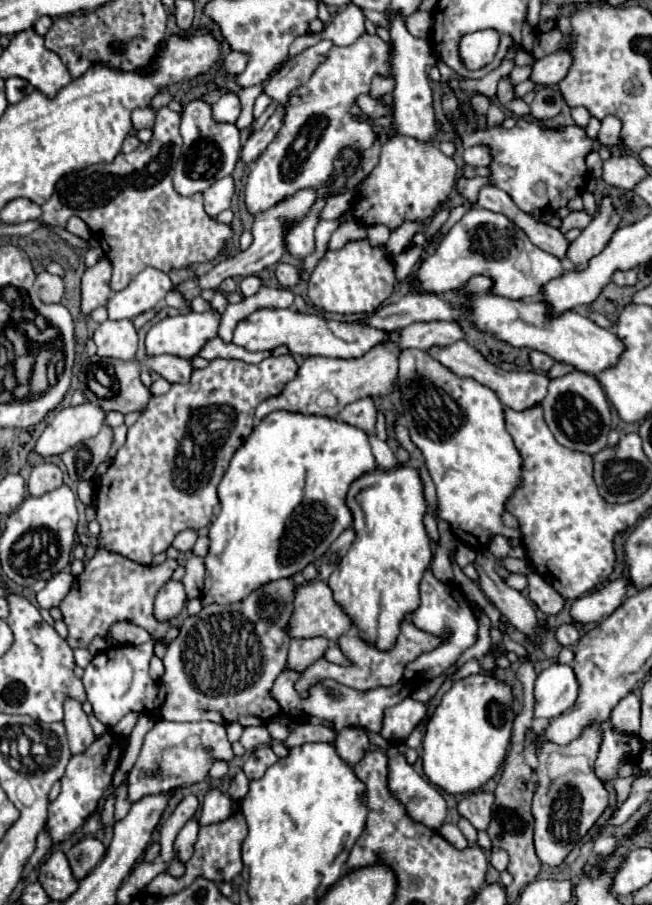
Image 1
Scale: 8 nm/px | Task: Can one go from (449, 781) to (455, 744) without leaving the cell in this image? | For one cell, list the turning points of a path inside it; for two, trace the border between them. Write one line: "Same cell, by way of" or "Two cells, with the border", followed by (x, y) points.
Same cell, by way of (449, 762)

